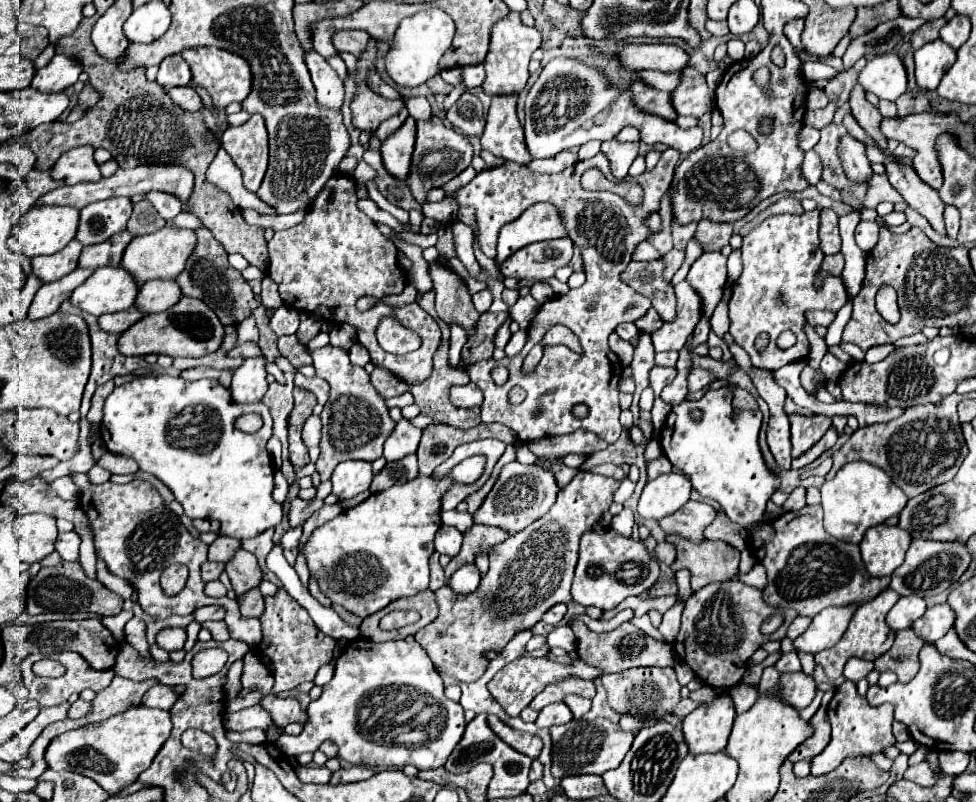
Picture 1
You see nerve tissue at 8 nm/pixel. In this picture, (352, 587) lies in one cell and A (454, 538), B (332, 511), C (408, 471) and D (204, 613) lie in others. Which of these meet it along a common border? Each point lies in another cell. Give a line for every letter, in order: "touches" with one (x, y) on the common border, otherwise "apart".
A: touches (433, 537)
B: touches (320, 526)
C: touches (395, 485)
D: apart

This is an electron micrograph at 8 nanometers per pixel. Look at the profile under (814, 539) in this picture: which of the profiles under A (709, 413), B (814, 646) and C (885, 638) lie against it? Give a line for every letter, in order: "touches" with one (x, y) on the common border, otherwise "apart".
A: touches (757, 526)
B: touches (835, 606)
C: touches (873, 598)

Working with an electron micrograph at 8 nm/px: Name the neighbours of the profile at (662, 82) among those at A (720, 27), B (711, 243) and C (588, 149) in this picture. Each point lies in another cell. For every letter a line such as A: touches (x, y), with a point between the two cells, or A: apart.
A: apart
B: apart
C: apart

